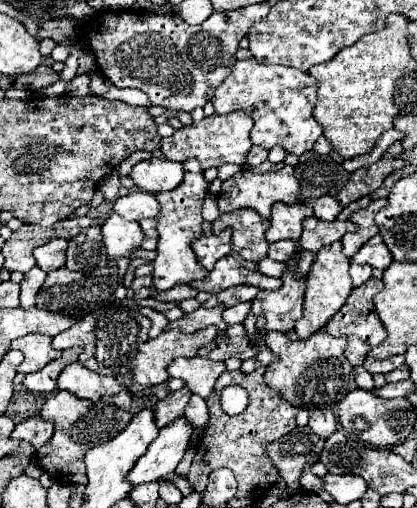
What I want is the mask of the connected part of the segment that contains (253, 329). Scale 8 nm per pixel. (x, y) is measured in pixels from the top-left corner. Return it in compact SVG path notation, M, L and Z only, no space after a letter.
M298 254L290 256L290 260L286 260L286 276L282 276L282 288L280 290L260 290L256 294L256 298L252 300L252 310L248 314L248 318L244 320L244 326L246 326L246 332L248 332L248 338L252 340L252 344L258 346L258 356L256 358L250 358L250 360L244 360L240 370L242 372L252 372L260 366L268 366L276 360L276 356L266 348L264 344L264 338L270 330L278 330L278 332L290 332L296 324L296 320L302 318L302 302L304 302L304 290L306 290L306 280L298 280L298 276L294 276L294 264L298 264Z

